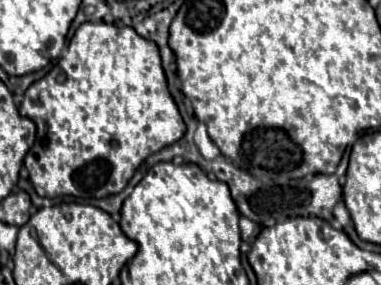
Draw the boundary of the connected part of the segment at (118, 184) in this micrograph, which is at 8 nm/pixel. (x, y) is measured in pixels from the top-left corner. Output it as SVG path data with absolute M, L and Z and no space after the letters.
M84 22L74 32L56 66L26 90L20 114L30 118L38 128L36 142L24 158L24 166L30 172L34 190L48 198L104 198L120 194L150 154L178 142L186 132L166 86L158 46L146 42L134 28L118 28L106 22Z

